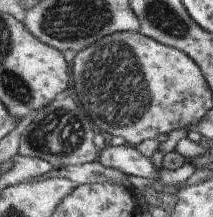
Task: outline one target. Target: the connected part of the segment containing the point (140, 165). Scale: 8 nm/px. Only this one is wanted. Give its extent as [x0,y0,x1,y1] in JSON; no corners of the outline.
[97,145,158,180]

